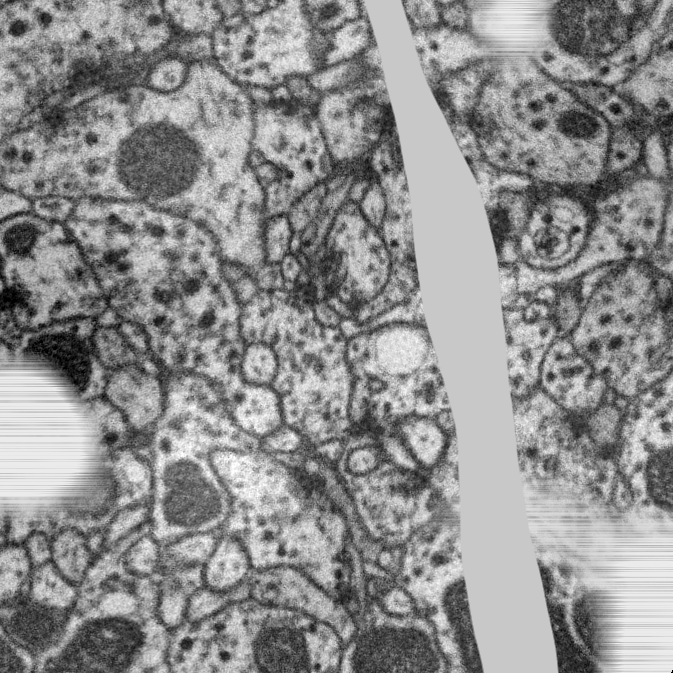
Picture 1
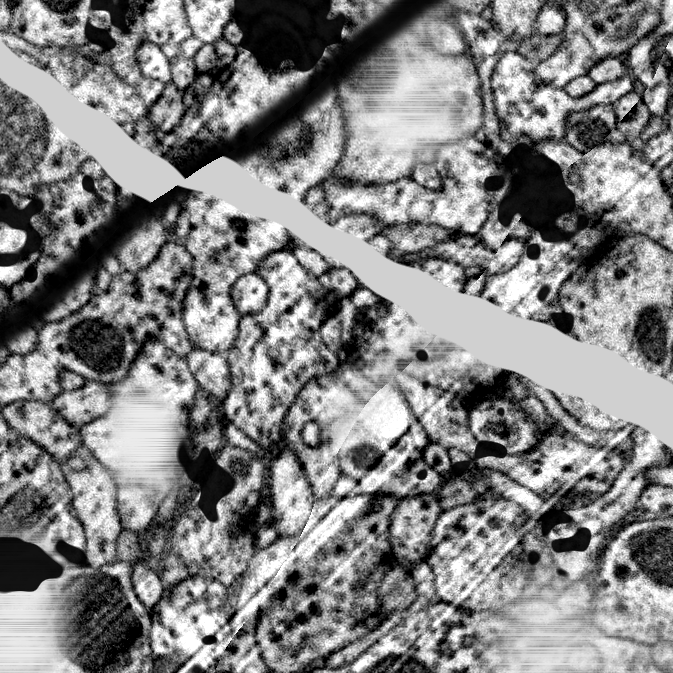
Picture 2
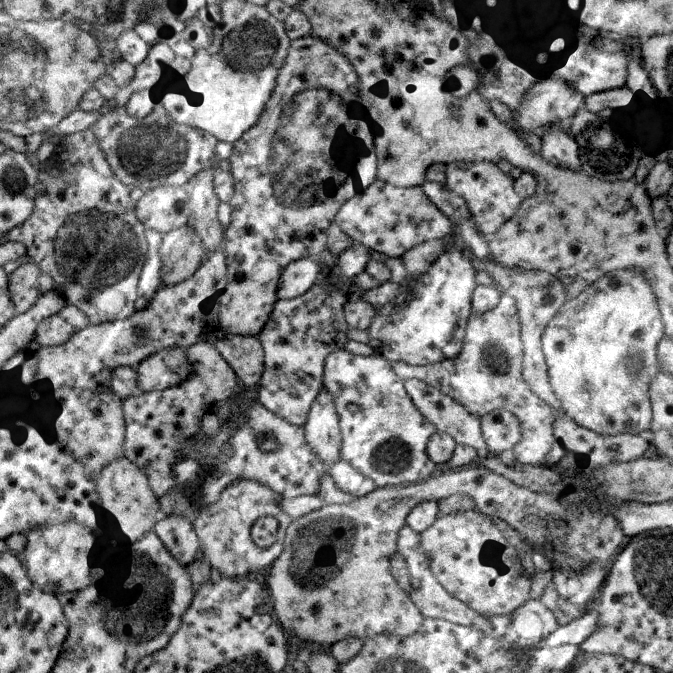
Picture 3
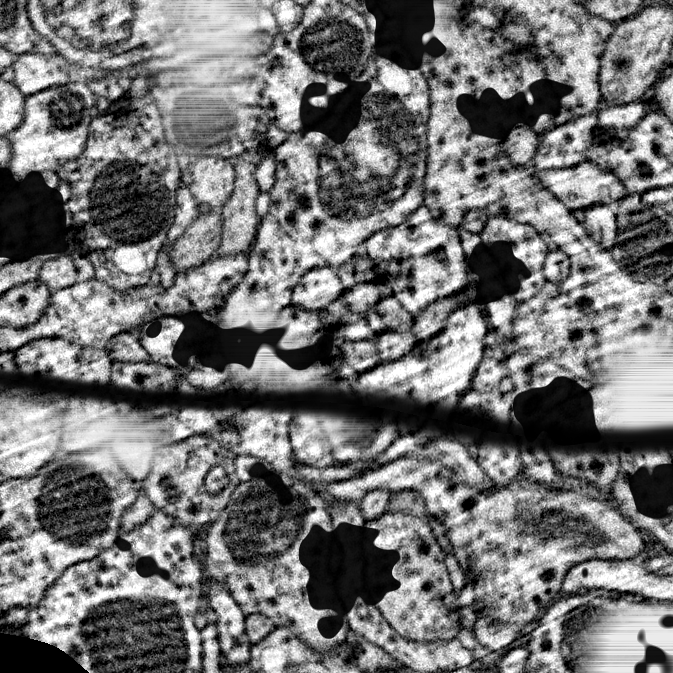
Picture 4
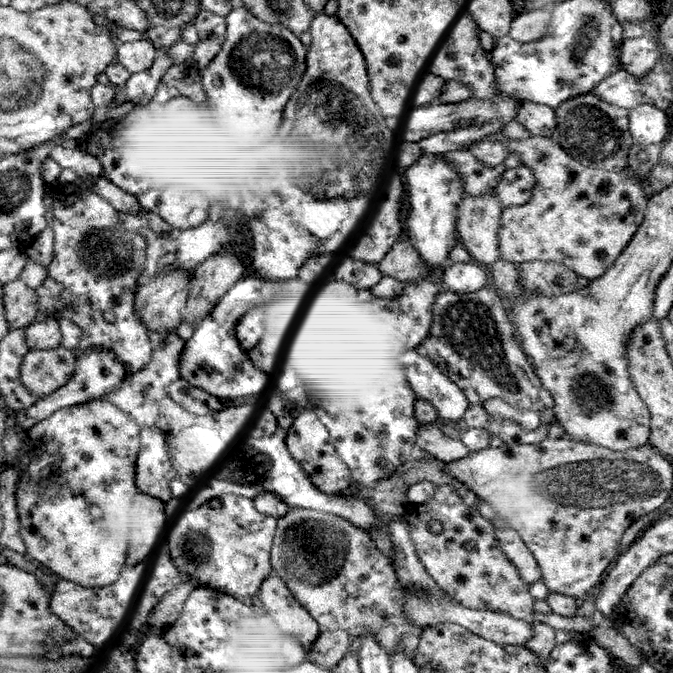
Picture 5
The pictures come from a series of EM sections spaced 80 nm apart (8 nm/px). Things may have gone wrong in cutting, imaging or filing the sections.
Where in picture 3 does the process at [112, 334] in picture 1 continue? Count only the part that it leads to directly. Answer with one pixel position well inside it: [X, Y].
[203, 218]

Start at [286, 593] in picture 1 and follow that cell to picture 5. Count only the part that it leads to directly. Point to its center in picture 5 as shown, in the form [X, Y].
[150, 529]

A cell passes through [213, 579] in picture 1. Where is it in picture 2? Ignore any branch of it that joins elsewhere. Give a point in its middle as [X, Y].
[78, 407]

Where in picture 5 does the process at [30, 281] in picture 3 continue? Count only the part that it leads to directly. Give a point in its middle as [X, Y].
[22, 307]

